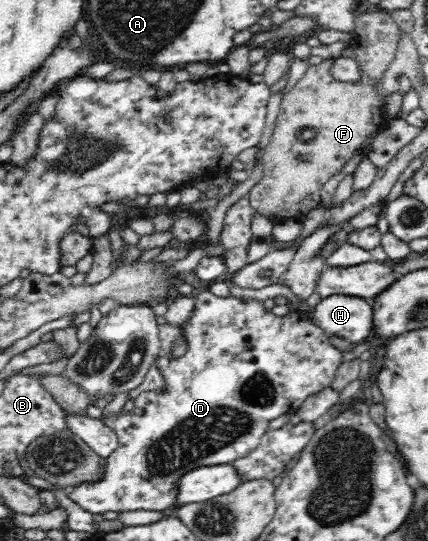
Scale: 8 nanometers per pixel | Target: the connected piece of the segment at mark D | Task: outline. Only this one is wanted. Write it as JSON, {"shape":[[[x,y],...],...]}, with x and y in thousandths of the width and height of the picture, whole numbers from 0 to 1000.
{"shape":[[[484,532],[453,540],[451,553],[456,555],[456,579],[446,586],[446,597],[437,608],[437,616],[430,616],[444,634],[444,643],[437,645],[437,652],[428,660],[404,664],[404,667],[388,662],[390,651],[423,616],[416,616],[414,606],[395,601],[390,595],[367,599],[374,643],[360,675],[371,684],[371,689],[381,693],[393,712],[393,725],[388,728],[329,725],[313,738],[313,756],[308,762],[269,771],[266,797],[276,808],[276,824],[259,841],[245,847],[250,850],[245,861],[248,871],[241,871],[236,882],[224,889],[180,896],[159,915],[161,921],[171,922],[171,926],[182,930],[199,945],[208,945],[208,948],[243,950],[250,945],[271,945],[278,950],[285,945],[325,945],[325,941],[339,941],[339,945],[381,945],[381,941],[400,937],[411,930],[411,889],[418,882],[463,863],[530,860],[549,852],[549,848],[575,843],[612,815],[612,808],[629,795],[629,778],[647,774],[647,771],[666,763],[694,760],[717,734],[755,723],[755,717],[769,717],[773,708],[778,708],[778,701],[783,701],[783,688],[797,673],[797,651],[773,638],[773,630],[759,621],[759,616],[752,616],[743,604],[736,604],[722,586],[708,577],[675,575],[666,586],[643,586],[636,577],[629,580],[619,577],[614,560],[558,556],[547,549],[537,549],[537,545],[535,549],[507,549]]]}

